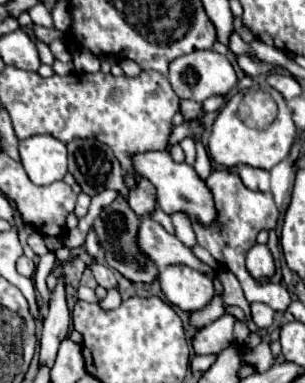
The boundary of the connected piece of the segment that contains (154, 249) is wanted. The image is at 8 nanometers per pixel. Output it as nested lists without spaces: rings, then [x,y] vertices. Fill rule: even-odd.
[[[143,219],[137,231],[137,245],[139,251],[143,255],[147,255],[159,269],[163,269],[165,265],[175,265],[175,263],[183,263],[189,265],[197,271],[205,271],[209,277],[215,275],[215,271],[211,267],[207,267],[205,263],[201,263],[189,247],[185,247],[175,235],[167,233],[159,223],[151,221],[151,219]]]

